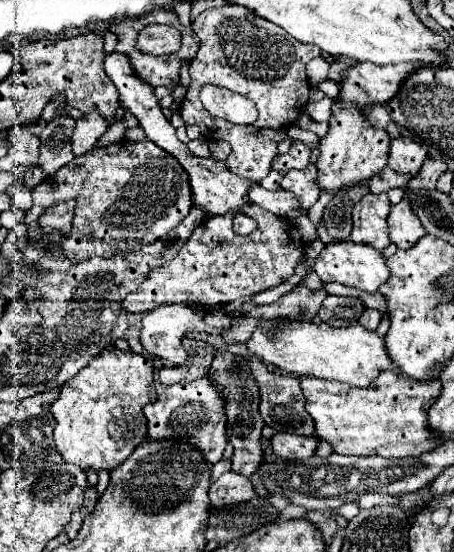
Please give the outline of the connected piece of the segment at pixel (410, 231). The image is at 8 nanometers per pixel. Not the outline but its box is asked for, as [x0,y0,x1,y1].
[389,192,425,248]

